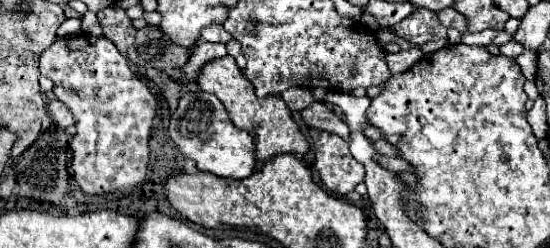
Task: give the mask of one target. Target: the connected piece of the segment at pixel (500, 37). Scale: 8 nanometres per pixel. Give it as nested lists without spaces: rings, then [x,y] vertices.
[[[483,31],[483,33],[466,33],[461,37],[461,43],[470,46],[483,46],[487,45],[503,45],[511,39],[511,35],[507,35],[505,31]]]

